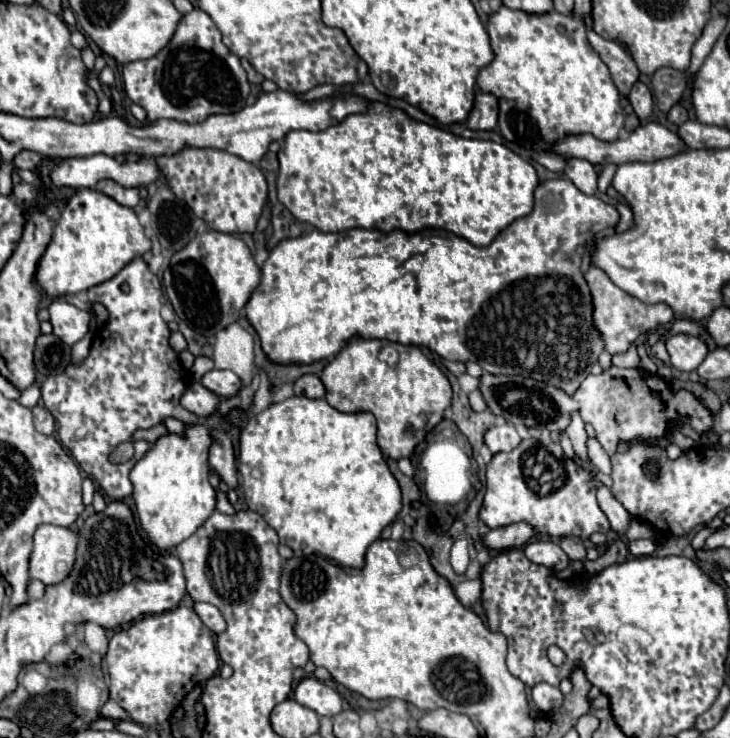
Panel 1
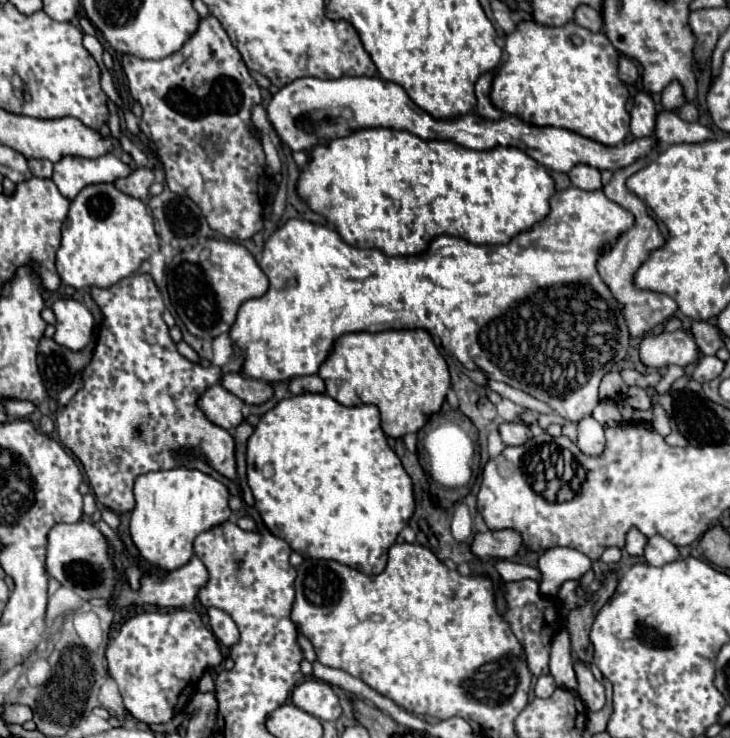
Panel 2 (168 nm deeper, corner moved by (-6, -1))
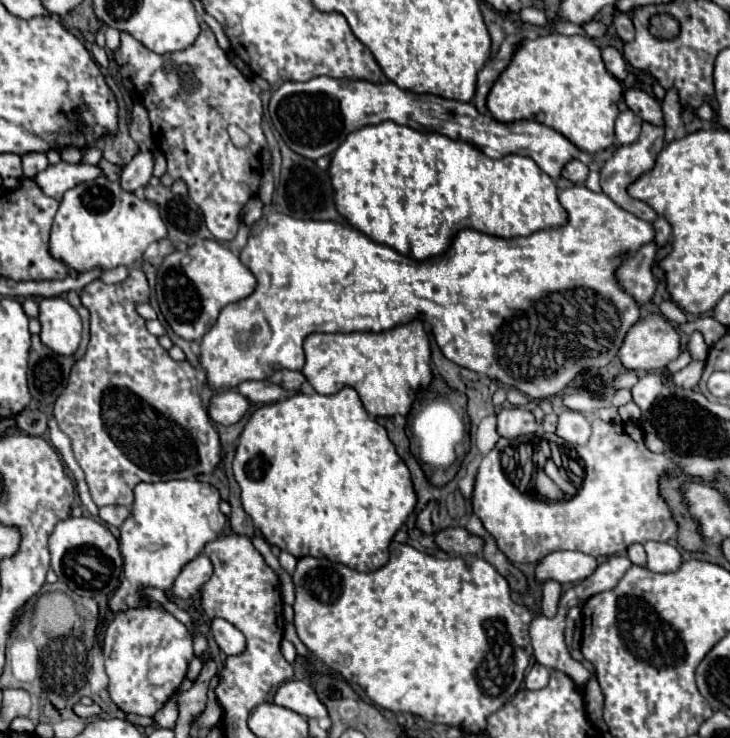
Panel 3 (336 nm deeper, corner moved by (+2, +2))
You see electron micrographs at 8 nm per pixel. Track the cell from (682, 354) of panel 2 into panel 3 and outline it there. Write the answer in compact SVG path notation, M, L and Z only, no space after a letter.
M649 314L647 318L635 322L621 348L619 348L619 360L627 370L637 370L637 372L655 372L665 368L669 362L673 362L681 352L681 336L673 328L669 320L665 320L661 314Z

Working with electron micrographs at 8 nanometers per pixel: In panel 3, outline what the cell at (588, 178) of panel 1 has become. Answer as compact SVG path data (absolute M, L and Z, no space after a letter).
M569 160L565 166L563 166L563 178L575 182L575 184L585 184L587 180L587 174L589 174L589 168L581 162L581 160Z

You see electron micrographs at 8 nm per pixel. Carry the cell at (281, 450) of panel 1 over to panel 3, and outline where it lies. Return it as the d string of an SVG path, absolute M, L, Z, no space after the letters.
M345 386L331 396L323 396L317 392L313 392L313 394L297 392L297 394L285 398L285 400L279 400L275 404L265 404L261 408L257 408L239 436L239 446L235 450L235 460L233 460L233 476L241 488L243 510L251 516L253 526L263 534L263 538L271 546L277 546L279 550L285 550L295 558L303 558L303 556L327 558L331 562L345 564L357 572L373 572L373 570L379 570L383 564L387 564L389 544L391 544L393 536L397 534L397 530L407 520L407 516L415 510L415 504L417 504L417 494L413 490L409 468L395 452L395 446L387 436L387 430L367 414L367 410L363 408L363 404L359 400L359 394L351 386Z

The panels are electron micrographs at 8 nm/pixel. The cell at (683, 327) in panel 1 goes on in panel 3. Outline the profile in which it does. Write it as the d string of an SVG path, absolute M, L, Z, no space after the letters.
M693 332L691 334L691 342L689 342L689 354L691 354L691 360L705 360L707 358L707 344L703 342L703 336L701 332Z

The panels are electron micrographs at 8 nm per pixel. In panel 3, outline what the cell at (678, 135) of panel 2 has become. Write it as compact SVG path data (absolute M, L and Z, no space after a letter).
M629 88L629 90L625 90L623 98L625 98L627 108L631 112L635 112L641 120L657 124L657 126L663 124L663 112L661 112L659 102L653 96L649 96L647 92L643 92L641 88Z

